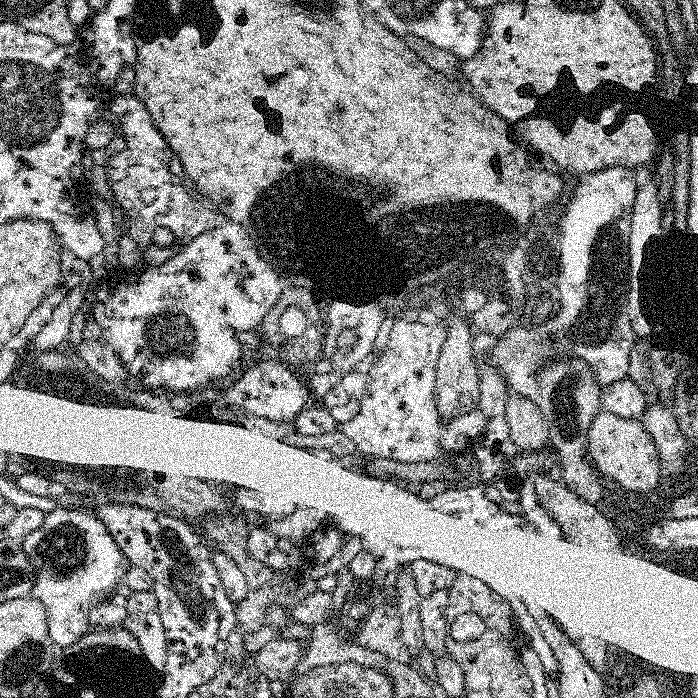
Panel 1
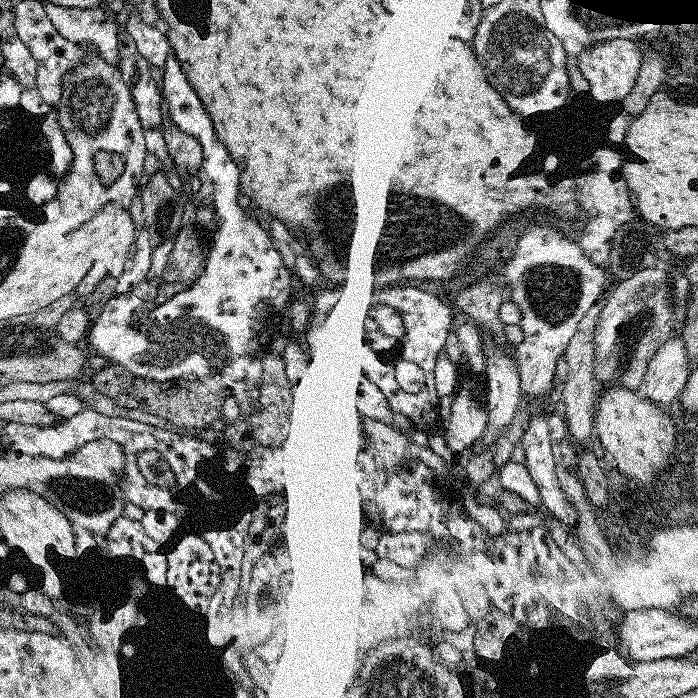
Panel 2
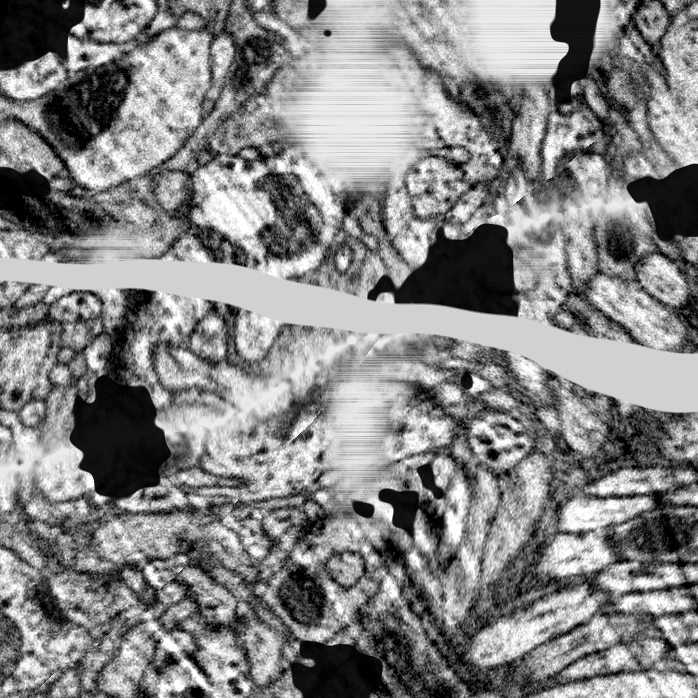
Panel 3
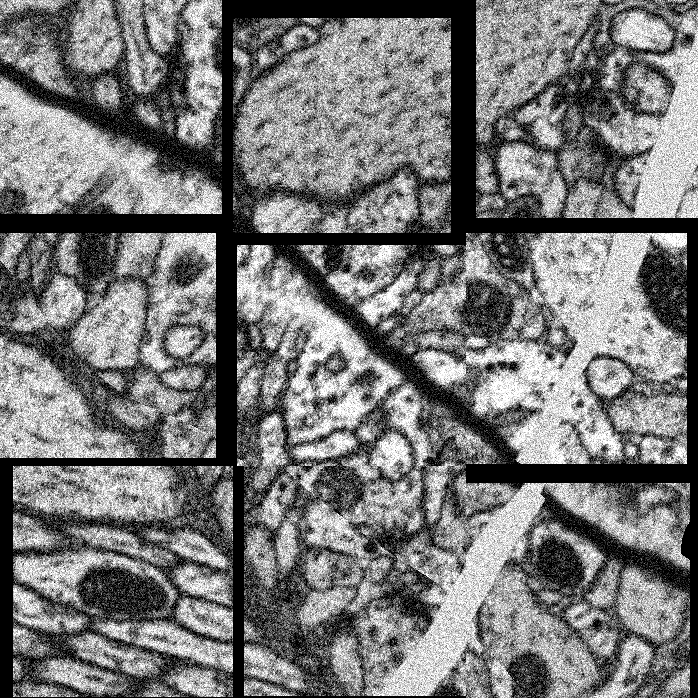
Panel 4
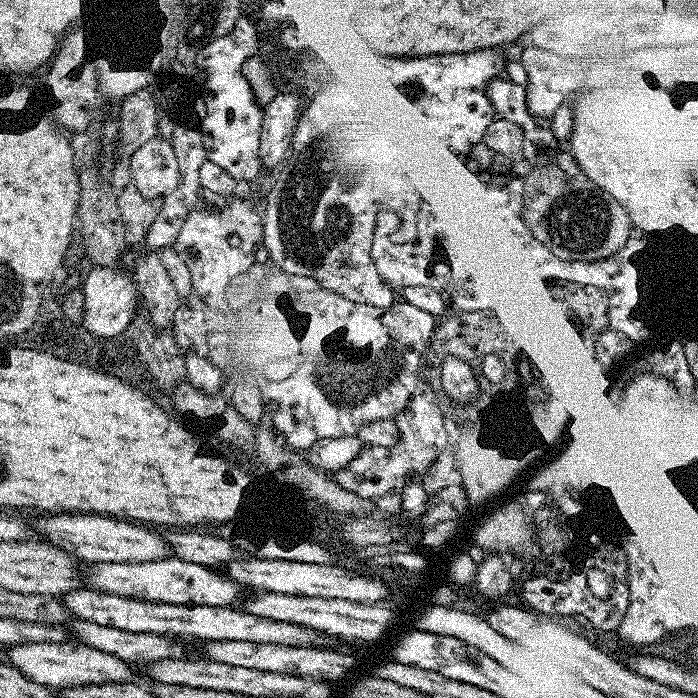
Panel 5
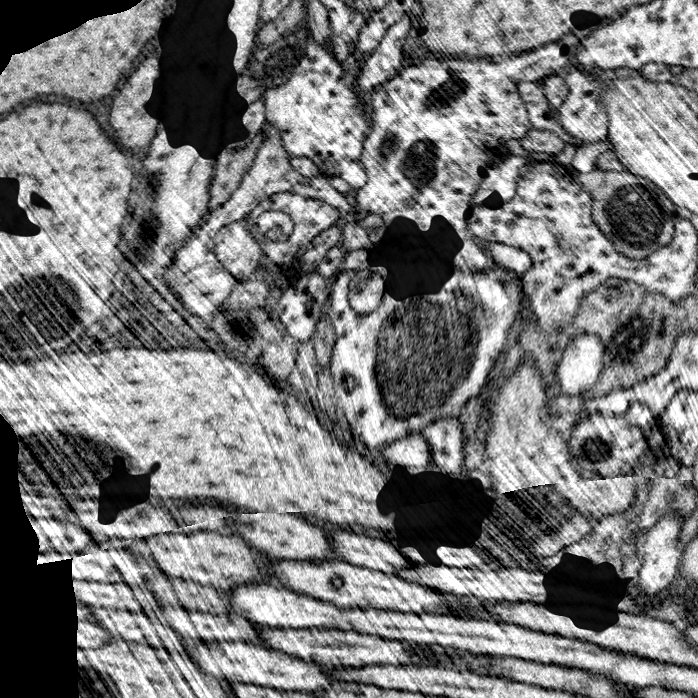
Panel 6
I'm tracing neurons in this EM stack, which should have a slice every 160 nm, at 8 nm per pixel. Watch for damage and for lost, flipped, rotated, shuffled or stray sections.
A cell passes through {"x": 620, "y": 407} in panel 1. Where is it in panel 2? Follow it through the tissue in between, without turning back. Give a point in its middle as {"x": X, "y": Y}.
{"x": 664, "y": 377}

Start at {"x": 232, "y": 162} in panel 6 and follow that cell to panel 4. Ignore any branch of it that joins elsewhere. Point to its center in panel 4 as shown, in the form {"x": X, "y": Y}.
{"x": 141, "y": 237}

